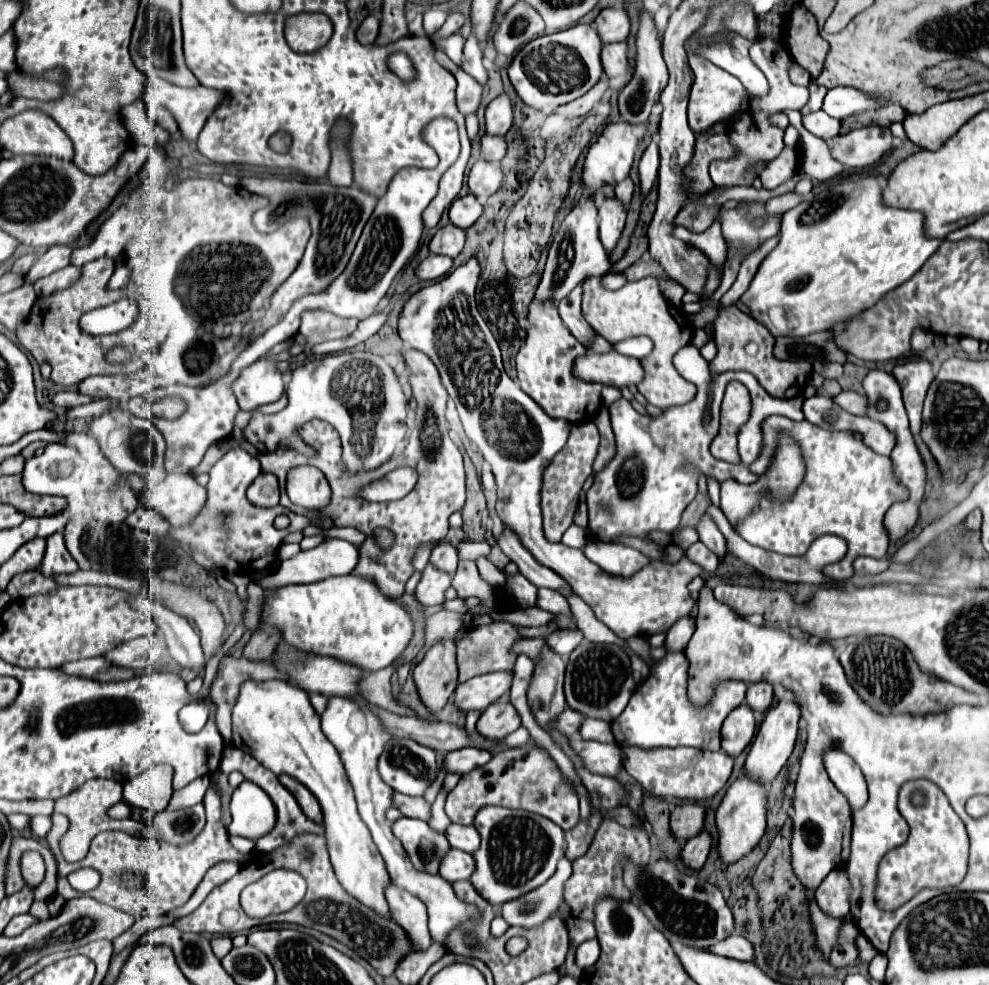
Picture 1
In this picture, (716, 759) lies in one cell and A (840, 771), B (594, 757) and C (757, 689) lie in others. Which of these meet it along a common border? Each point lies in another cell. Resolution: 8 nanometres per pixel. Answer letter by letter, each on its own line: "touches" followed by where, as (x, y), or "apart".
A: apart
B: touches (621, 757)
C: apart

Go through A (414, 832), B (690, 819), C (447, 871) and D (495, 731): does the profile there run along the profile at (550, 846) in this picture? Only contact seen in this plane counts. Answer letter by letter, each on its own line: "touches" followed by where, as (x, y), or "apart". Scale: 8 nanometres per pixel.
A: apart
B: apart
C: touches (474, 868)
D: apart

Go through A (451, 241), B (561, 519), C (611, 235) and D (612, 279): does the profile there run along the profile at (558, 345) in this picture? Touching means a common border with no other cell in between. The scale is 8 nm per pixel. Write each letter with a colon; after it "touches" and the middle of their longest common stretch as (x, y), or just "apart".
A: apart
B: touches (581, 423)
C: apart
D: apart

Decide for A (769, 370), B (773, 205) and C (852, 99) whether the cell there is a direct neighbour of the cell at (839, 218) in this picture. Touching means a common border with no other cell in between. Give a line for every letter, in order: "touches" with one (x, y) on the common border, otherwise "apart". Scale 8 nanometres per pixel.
A: touches (764, 326)
B: touches (792, 206)
C: apart

